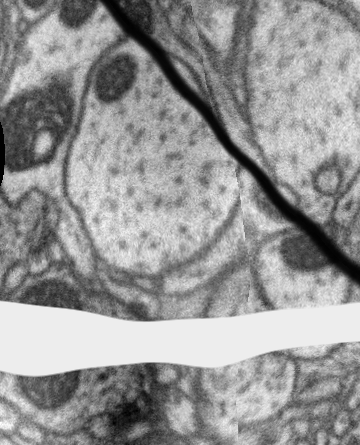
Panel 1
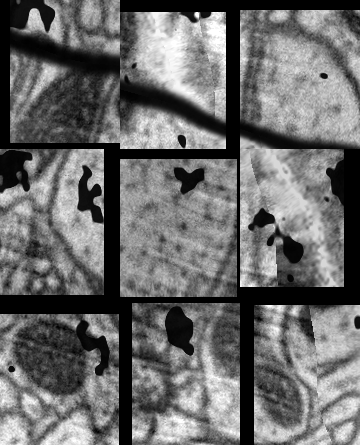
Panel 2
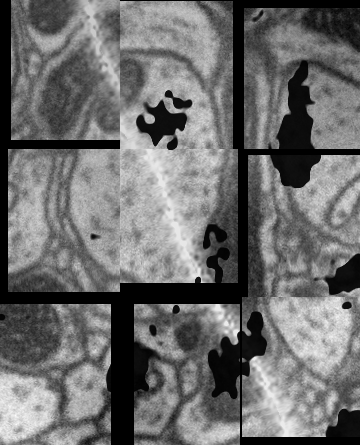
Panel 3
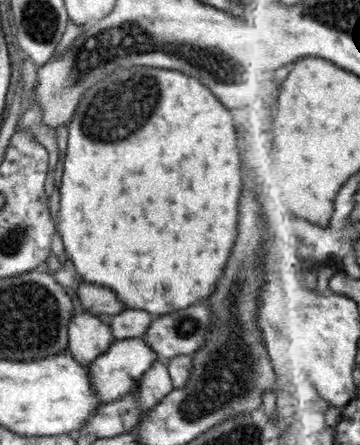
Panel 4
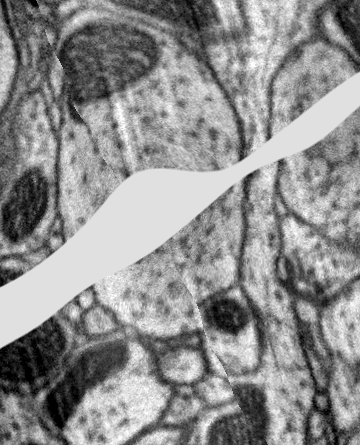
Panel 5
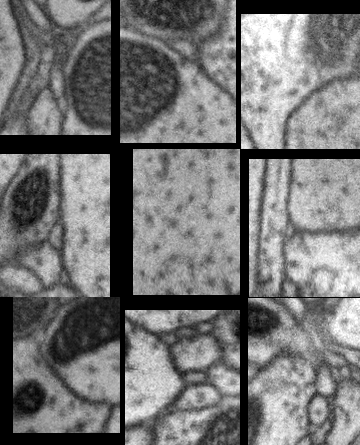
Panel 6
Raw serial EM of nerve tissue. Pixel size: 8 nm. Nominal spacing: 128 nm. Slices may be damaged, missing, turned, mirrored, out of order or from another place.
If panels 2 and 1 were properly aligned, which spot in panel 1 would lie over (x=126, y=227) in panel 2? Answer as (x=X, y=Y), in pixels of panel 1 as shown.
(x=123, y=193)

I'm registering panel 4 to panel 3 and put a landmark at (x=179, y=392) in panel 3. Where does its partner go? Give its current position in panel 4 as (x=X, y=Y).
(x=163, y=386)

